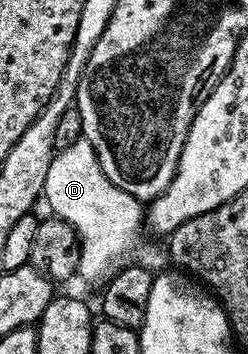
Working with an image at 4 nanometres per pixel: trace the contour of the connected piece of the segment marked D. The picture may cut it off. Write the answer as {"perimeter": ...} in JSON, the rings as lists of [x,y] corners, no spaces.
{"perimeter":[[[85,137],[55,154],[49,165],[43,200],[57,218],[73,225],[78,234],[77,274],[80,279],[105,280],[132,260],[137,266],[153,271],[165,268],[166,255],[163,248],[161,251],[150,243],[142,243],[140,229],[144,225],[144,207],[141,200],[108,181],[98,155]]]}

